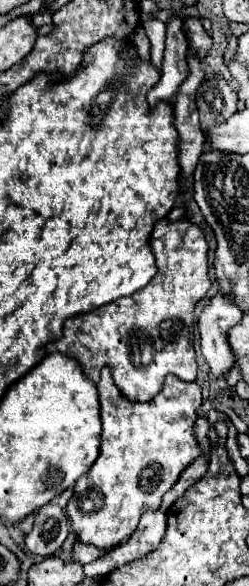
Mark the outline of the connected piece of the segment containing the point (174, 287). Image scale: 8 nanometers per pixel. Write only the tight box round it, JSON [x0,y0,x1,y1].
[47,219,211,401]

